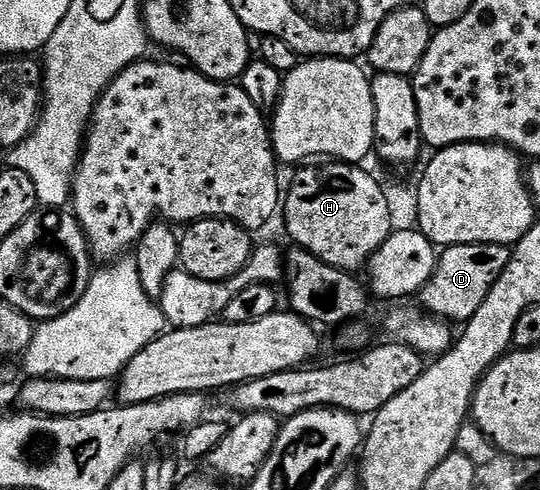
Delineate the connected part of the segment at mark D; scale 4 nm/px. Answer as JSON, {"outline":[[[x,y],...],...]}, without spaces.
{"outline":[[[451,244],[443,247],[438,258],[438,265],[434,267],[432,278],[428,278],[428,282],[421,290],[421,307],[431,316],[437,316],[447,322],[470,320],[472,314],[476,314],[476,310],[480,310],[484,298],[488,298],[488,290],[492,290],[496,278],[500,278],[500,274],[504,274],[504,266],[508,266],[510,253],[511,249],[505,244]]]}

